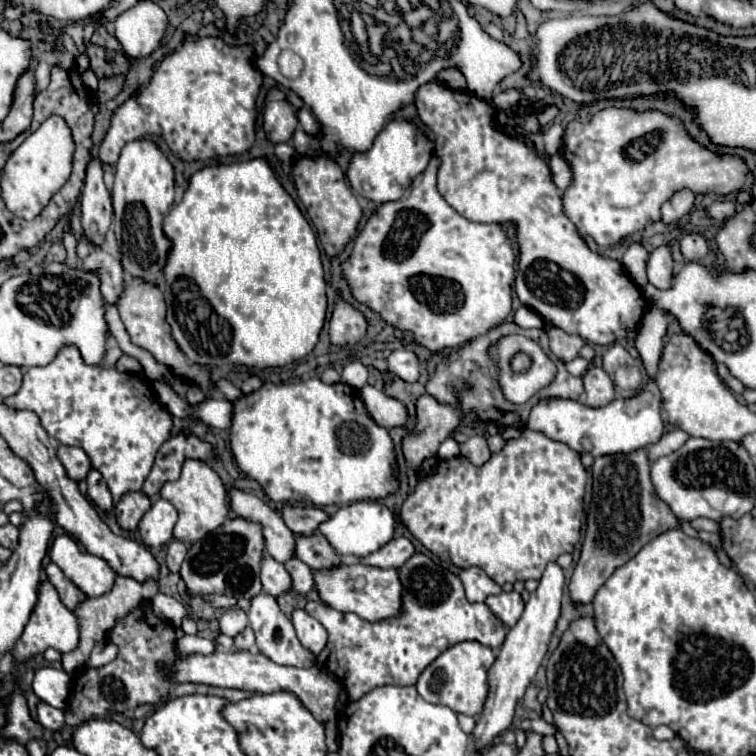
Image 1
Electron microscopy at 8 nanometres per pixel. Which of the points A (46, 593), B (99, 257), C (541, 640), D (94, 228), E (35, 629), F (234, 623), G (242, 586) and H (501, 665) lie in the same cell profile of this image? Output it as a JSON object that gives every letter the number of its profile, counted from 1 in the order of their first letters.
{"A":1,"B":2,"C":3,"D":4,"E":1,"F":5,"G":6,"H":3}

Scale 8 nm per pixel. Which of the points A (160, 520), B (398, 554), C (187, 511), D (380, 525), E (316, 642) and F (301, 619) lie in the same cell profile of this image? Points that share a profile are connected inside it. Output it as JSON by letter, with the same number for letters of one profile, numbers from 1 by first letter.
{"A":1,"B":2,"C":3,"D":4,"E":5,"F":5}

